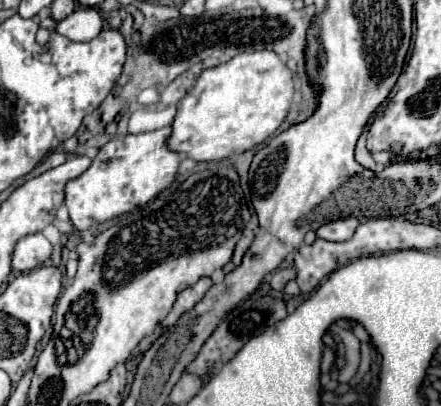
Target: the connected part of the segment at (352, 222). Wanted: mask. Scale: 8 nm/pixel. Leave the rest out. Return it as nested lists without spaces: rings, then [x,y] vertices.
[[[345,218],[345,220],[335,220],[329,224],[323,224],[321,228],[317,228],[317,238],[327,240],[327,242],[345,242],[353,236],[353,232],[357,230],[359,220],[357,218]]]

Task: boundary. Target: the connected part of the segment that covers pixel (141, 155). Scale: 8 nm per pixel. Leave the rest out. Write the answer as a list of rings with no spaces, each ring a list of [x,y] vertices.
[[[165,126],[153,132],[113,138],[101,146],[91,166],[65,188],[65,204],[69,208],[73,226],[77,230],[87,230],[93,222],[113,220],[121,214],[145,206],[161,190],[169,188],[175,182],[181,164],[179,152],[171,152],[167,148],[169,136],[171,128]]]

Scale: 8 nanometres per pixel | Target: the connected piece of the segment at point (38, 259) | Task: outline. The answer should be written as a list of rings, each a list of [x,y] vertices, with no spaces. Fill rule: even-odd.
[[[43,234],[25,236],[17,242],[13,252],[13,270],[17,272],[29,272],[37,266],[41,266],[53,252],[53,246]]]

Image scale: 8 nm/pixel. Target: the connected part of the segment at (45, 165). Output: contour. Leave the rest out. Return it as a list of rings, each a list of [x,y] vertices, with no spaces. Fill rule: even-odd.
[[[54,151],[49,154],[38,166],[41,170],[49,170],[63,164],[66,160],[67,156],[65,156],[65,154],[59,154],[58,151]]]

